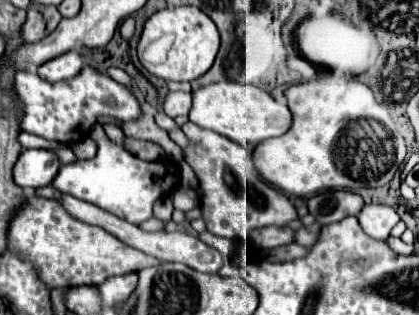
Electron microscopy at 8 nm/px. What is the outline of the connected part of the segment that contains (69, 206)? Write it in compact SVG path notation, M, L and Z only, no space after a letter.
M61 194L61 198L57 202L73 218L77 218L81 222L89 222L93 226L101 226L103 230L107 230L109 234L113 234L115 238L119 238L123 244L129 244L129 246L133 246L133 248L137 248L137 250L141 250L141 252L145 252L149 256L155 256L159 260L165 260L165 262L181 262L181 264L187 264L189 268L193 268L197 272L207 272L207 274L219 272L219 268L223 266L223 256L215 248L207 246L205 242L201 242L195 236L189 236L189 234L183 234L183 232L165 232L165 230L161 230L161 232L143 232L139 226L129 224L129 222L125 222L125 220L121 220L121 218L105 212L105 210L101 210L99 206L93 206L89 202L83 202L83 200L79 200L79 198L71 196L71 194Z

